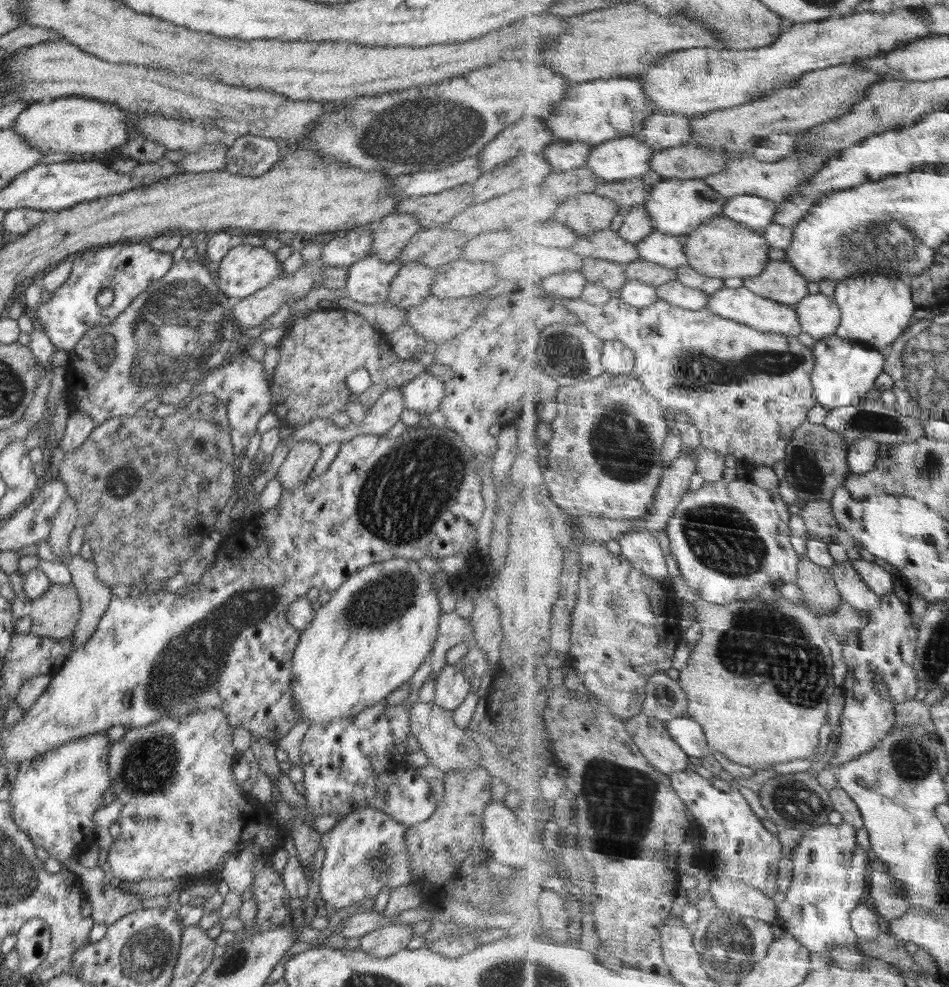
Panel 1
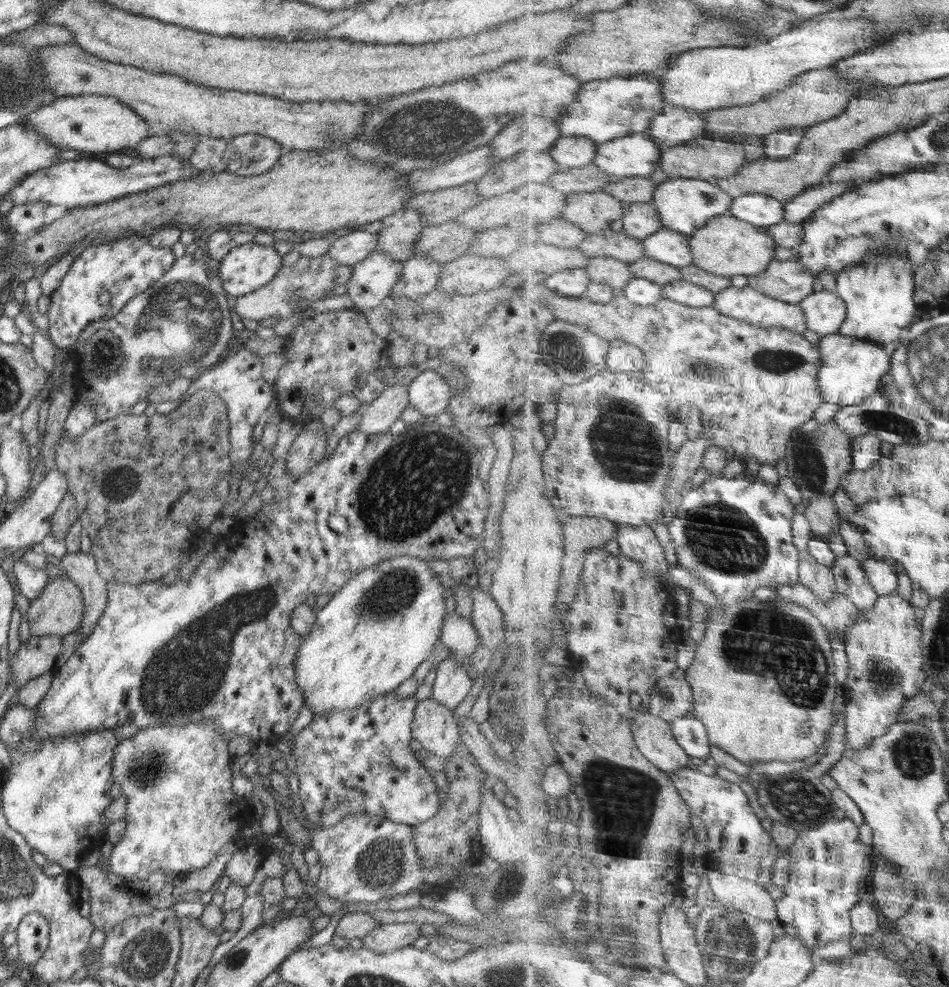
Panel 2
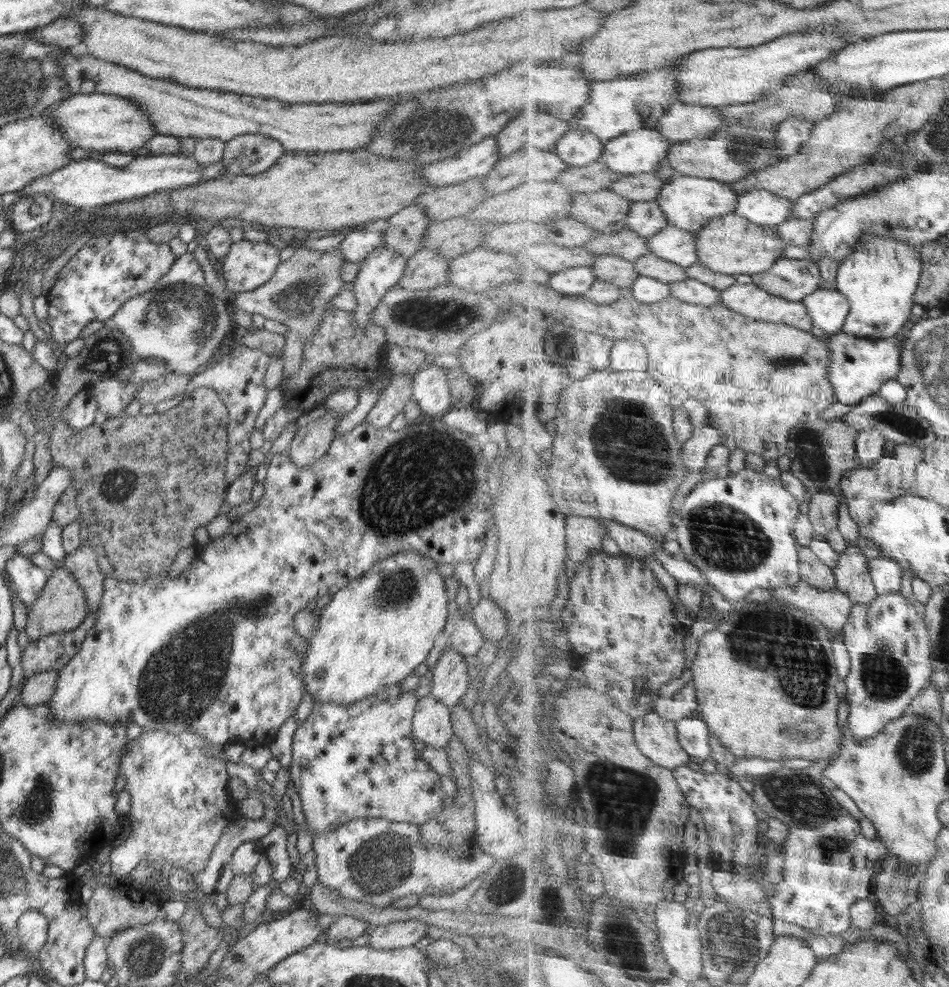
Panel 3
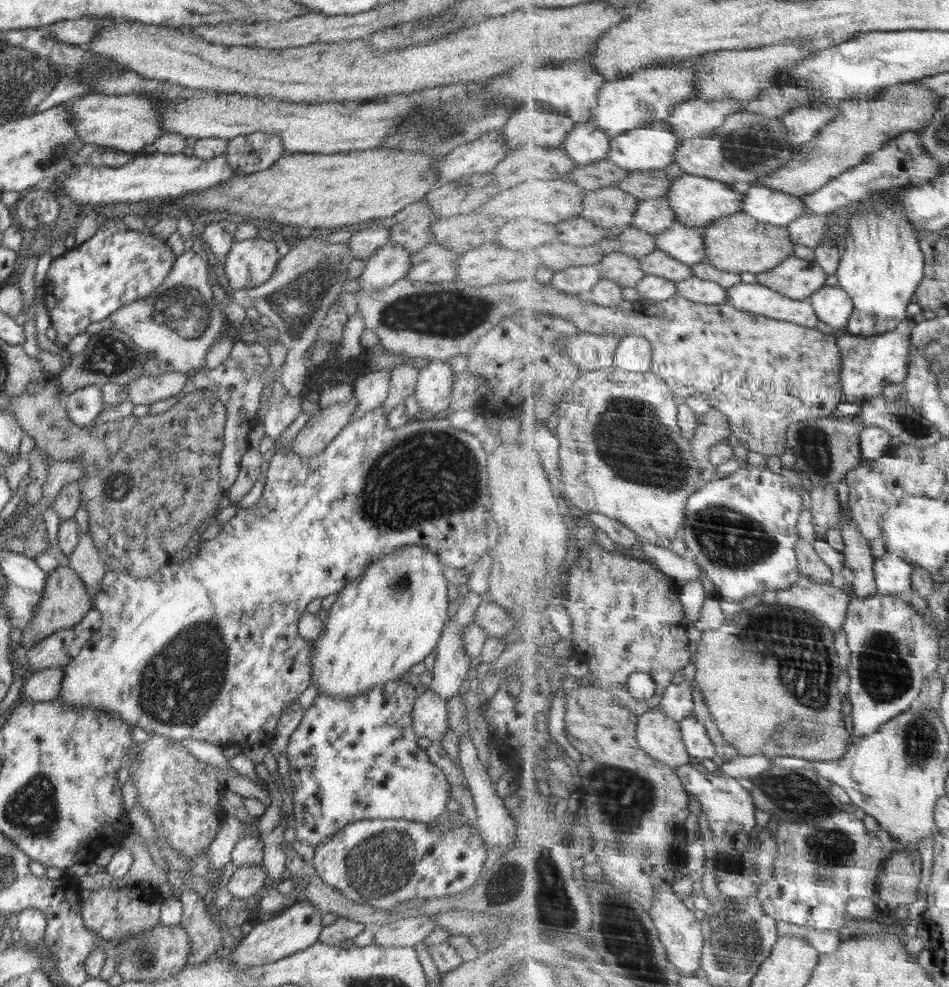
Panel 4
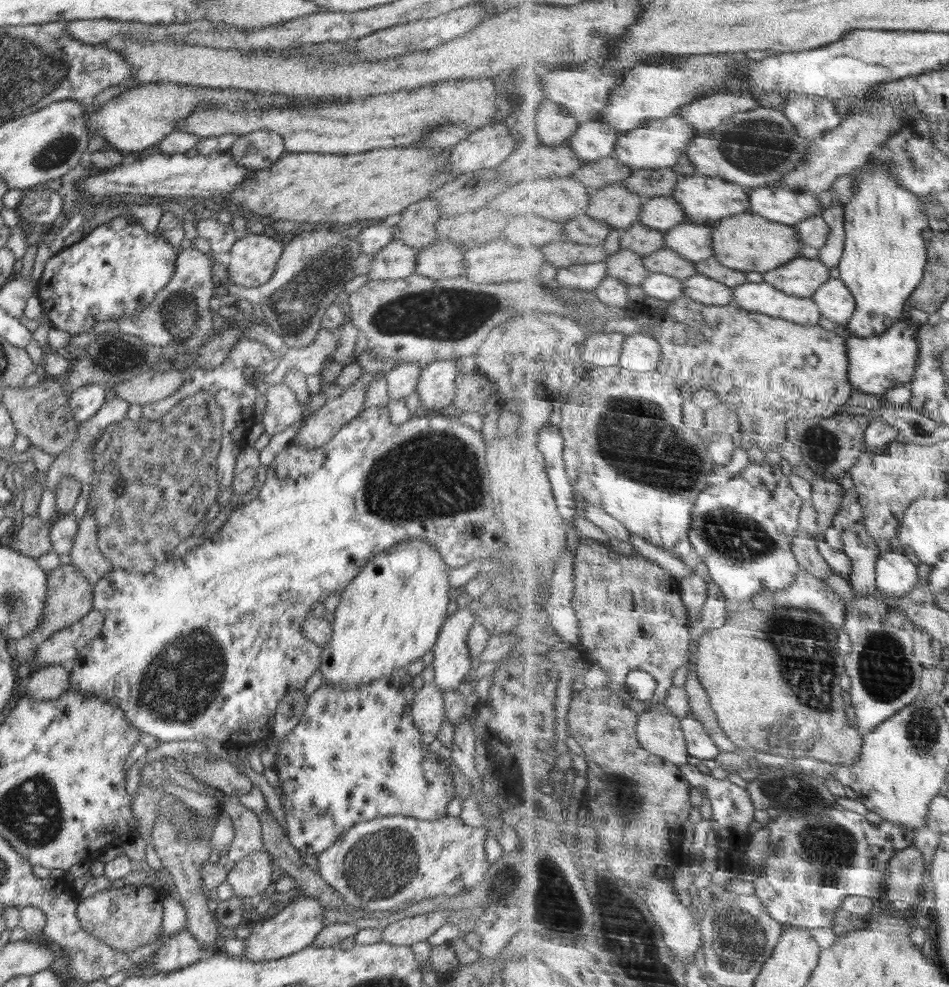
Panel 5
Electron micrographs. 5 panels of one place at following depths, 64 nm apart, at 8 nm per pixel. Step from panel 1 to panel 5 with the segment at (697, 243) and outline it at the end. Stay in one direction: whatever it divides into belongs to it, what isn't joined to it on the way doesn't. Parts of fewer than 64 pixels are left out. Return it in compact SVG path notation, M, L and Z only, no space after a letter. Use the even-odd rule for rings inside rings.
M753 212L738 214L714 224L715 257L721 260L724 266L734 270L767 273L802 256L804 248L806 242L802 242L797 227L768 221Z

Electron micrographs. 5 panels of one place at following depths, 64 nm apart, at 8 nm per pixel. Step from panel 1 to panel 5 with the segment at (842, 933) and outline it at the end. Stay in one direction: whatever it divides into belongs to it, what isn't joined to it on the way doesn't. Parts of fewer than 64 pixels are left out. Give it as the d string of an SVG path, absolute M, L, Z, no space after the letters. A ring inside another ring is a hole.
M840 804L826 808L820 816L804 814L793 816L781 814L771 819L767 826L770 830L770 851L764 858L763 872L758 875L756 894L766 906L770 916L782 924L783 930L797 926L810 930L812 937L820 944L822 951L832 948L837 940L833 929L834 918L842 904L850 896L867 896L882 903L890 877L889 862L898 853L914 846L915 834L894 824L883 821L880 826L868 821L866 815L844 808Z

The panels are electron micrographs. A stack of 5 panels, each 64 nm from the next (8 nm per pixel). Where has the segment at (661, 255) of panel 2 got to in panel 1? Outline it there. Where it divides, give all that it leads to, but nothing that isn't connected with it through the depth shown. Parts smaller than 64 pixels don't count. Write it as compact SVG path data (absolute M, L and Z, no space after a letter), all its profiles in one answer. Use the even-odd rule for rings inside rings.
M656 230L648 238L638 243L642 260L666 266L666 268L678 268L690 264L690 258L686 254L685 239L670 234L664 234Z

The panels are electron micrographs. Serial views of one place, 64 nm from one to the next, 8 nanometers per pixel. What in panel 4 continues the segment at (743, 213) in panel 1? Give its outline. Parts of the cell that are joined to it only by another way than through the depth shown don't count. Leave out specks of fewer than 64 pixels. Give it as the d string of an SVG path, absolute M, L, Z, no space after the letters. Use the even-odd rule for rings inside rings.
M755 184L746 194L743 213L756 221L786 226L805 215L805 200L794 194Z

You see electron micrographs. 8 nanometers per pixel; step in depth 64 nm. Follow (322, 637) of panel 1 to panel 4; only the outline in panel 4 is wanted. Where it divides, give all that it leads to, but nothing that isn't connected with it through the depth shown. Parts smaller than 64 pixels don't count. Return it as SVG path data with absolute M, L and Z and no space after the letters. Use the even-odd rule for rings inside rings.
M415 545L404 546L372 562L359 579L350 582L340 593L338 593L338 598L336 598L332 608L327 611L328 616L326 616L326 620L323 621L324 629L321 633L322 637L313 643L314 658L310 659L310 679L317 693L329 695L331 698L342 699L365 694L376 686L381 686L389 681L399 680L402 678L402 674L409 673L410 668L412 668L414 664L418 664L418 662L422 662L422 660L424 661L429 654L432 654L437 646L440 635L442 635L445 625L448 620L450 620L448 617L449 602L447 598L449 583L445 577L444 568L445 567L434 557L434 554L431 554L424 547Z

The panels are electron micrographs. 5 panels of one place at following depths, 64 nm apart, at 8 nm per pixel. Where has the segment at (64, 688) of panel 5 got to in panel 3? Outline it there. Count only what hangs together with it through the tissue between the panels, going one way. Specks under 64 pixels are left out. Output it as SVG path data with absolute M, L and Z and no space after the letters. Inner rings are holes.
M46 670L24 680L19 688L17 703L26 706L47 704L54 693L58 673L58 670Z

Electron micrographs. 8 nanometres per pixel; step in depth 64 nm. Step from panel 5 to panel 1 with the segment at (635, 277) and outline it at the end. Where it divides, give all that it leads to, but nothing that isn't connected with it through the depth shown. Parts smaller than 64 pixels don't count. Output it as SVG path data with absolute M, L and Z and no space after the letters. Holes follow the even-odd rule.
M592 257L585 258L585 262L581 271L586 274L590 283L606 286L608 290L614 291L624 288L629 281L626 265L623 263Z

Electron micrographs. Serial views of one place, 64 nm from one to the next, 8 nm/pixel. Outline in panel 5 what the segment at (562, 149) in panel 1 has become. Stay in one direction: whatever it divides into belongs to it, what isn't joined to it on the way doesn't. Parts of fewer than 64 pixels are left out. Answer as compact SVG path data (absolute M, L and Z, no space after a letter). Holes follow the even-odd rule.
M602 120L582 123L568 144L586 164L612 157L616 152L621 134L605 123Z

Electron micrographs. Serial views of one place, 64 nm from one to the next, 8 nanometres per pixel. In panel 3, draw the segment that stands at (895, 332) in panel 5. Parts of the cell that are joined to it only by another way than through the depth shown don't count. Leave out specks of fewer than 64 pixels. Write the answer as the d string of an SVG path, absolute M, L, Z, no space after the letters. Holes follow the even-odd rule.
M916 319L907 322L905 330L894 338L860 338L850 333L827 335L830 344L832 369L830 382L838 401L850 406L859 405L866 399L877 395L888 380L897 379L902 372L901 351L906 344L904 337L915 325Z

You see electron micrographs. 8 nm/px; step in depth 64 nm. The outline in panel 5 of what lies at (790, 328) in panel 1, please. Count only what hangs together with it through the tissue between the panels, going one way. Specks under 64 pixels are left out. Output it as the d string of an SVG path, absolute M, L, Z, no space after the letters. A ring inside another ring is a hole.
M765 280L747 282L737 286L735 304L752 312L768 314L776 318L816 326L822 320L822 310L813 297L802 298L786 294L784 290L772 286Z

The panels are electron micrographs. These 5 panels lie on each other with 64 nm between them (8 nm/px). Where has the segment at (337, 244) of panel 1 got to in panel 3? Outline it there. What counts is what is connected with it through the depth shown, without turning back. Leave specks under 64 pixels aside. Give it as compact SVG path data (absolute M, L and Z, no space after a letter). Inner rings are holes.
M356 229L348 233L338 244L338 250L346 262L361 263L374 249L382 246L384 246L384 232Z

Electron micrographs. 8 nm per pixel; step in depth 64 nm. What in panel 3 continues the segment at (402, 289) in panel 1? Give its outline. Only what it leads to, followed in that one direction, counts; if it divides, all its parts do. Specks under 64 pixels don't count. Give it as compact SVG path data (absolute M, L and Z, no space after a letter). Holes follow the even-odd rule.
M423 247L406 259L406 270L398 286L404 290L430 290L448 284L448 263L450 259Z

